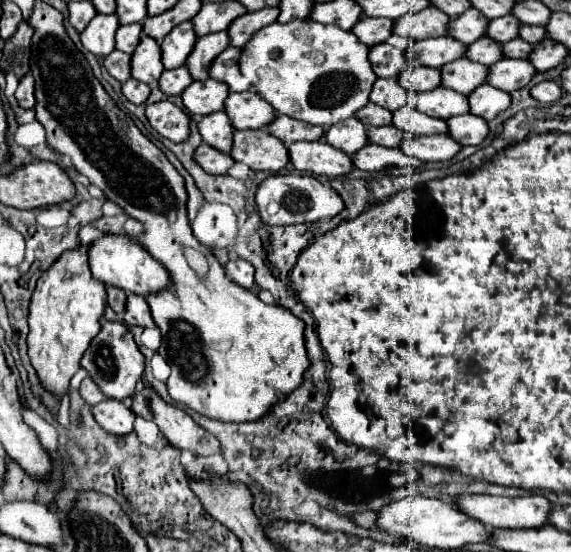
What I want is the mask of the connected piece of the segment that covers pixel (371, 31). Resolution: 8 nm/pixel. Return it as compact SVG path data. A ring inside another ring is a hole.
M363 18L363 22L357 22L357 26L353 28L353 34L365 42L369 48L375 44L385 42L391 34L393 34L393 20L389 18Z

